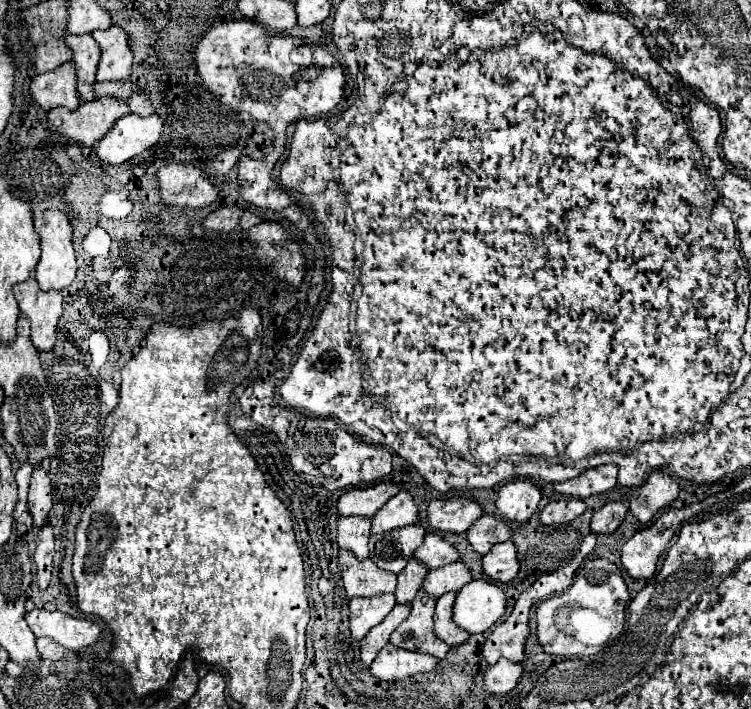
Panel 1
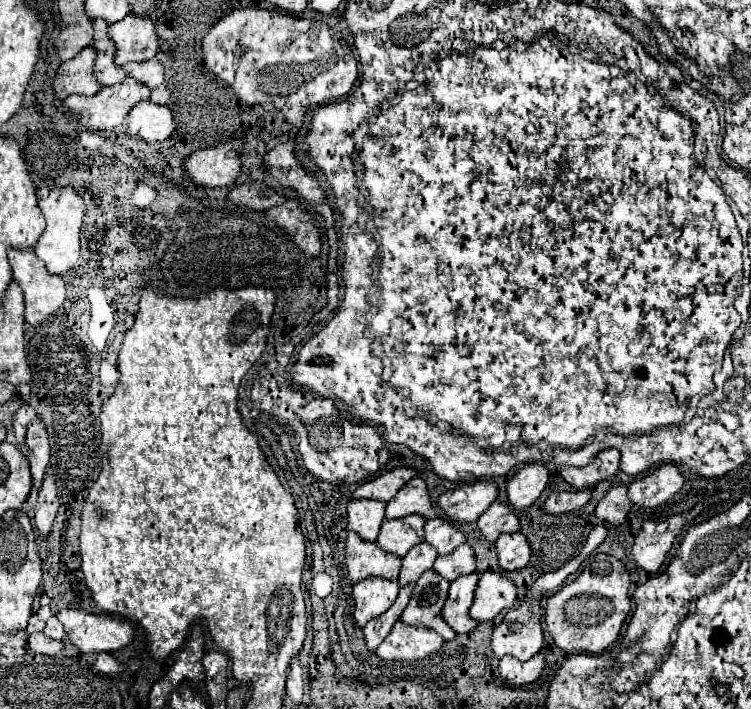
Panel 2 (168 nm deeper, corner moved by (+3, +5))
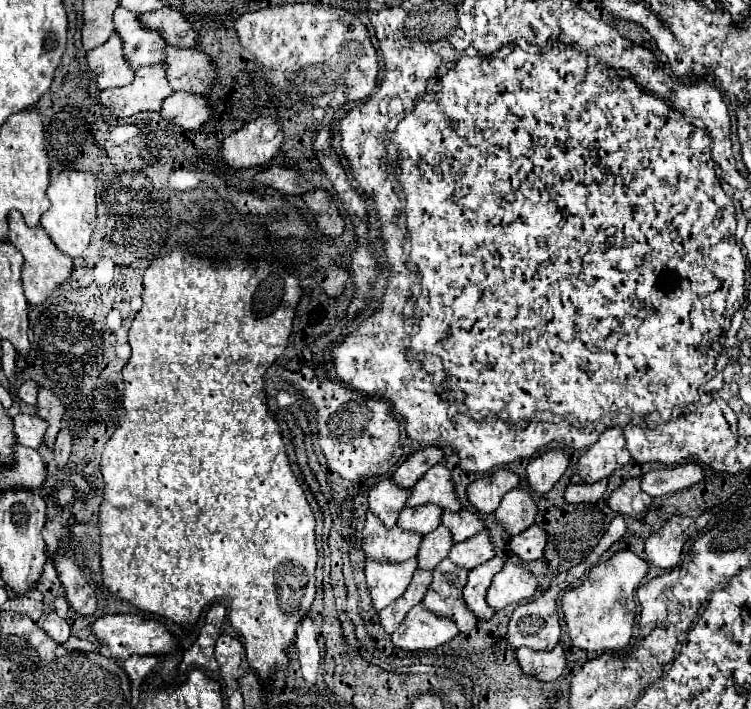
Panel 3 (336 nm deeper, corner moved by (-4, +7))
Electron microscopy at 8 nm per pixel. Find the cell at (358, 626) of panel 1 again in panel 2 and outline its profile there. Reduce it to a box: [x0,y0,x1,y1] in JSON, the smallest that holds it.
[354,580,400,628]

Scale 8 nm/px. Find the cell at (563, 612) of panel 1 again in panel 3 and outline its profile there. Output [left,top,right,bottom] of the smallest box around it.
[561,550,645,652]

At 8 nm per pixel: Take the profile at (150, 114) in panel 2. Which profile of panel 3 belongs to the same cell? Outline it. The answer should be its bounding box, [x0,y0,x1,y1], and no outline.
[161,94,211,130]

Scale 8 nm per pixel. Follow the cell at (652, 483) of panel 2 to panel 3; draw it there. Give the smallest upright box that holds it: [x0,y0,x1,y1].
[641,464,703,498]

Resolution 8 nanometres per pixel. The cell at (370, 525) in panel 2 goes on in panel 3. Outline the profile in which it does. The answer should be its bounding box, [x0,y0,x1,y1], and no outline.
[369,478,411,528]

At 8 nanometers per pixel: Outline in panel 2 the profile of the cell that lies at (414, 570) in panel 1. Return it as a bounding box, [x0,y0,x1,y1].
[400,542,438,586]

